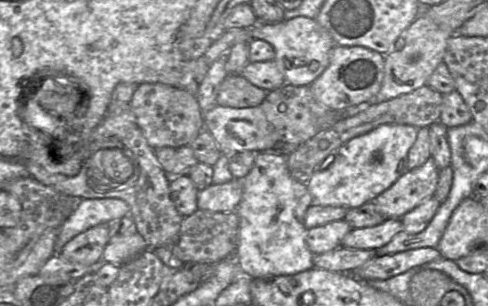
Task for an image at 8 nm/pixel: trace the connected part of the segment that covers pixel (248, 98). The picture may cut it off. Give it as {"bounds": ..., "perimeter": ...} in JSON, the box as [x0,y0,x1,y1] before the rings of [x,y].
{"bounds":[217,74,267,108],"perimeter":[[[227,74],[217,95],[217,105],[230,108],[260,106],[267,91],[254,86],[240,74]]]}

